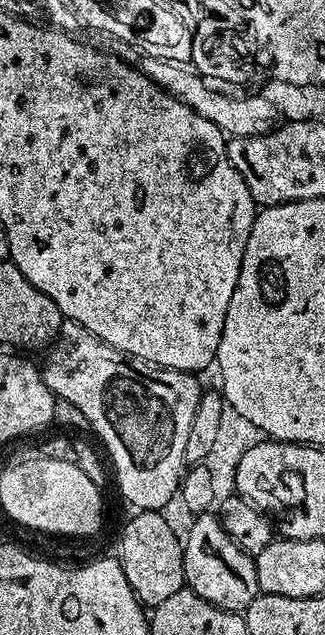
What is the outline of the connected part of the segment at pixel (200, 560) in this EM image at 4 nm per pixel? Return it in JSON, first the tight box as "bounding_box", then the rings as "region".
{"bounding_box":[183,514,261,612],"region":[[[197,514],[192,521],[188,539],[186,535],[183,540],[184,582],[187,590],[224,611],[247,612],[249,605],[261,594],[255,558],[227,535],[215,514]]]}

